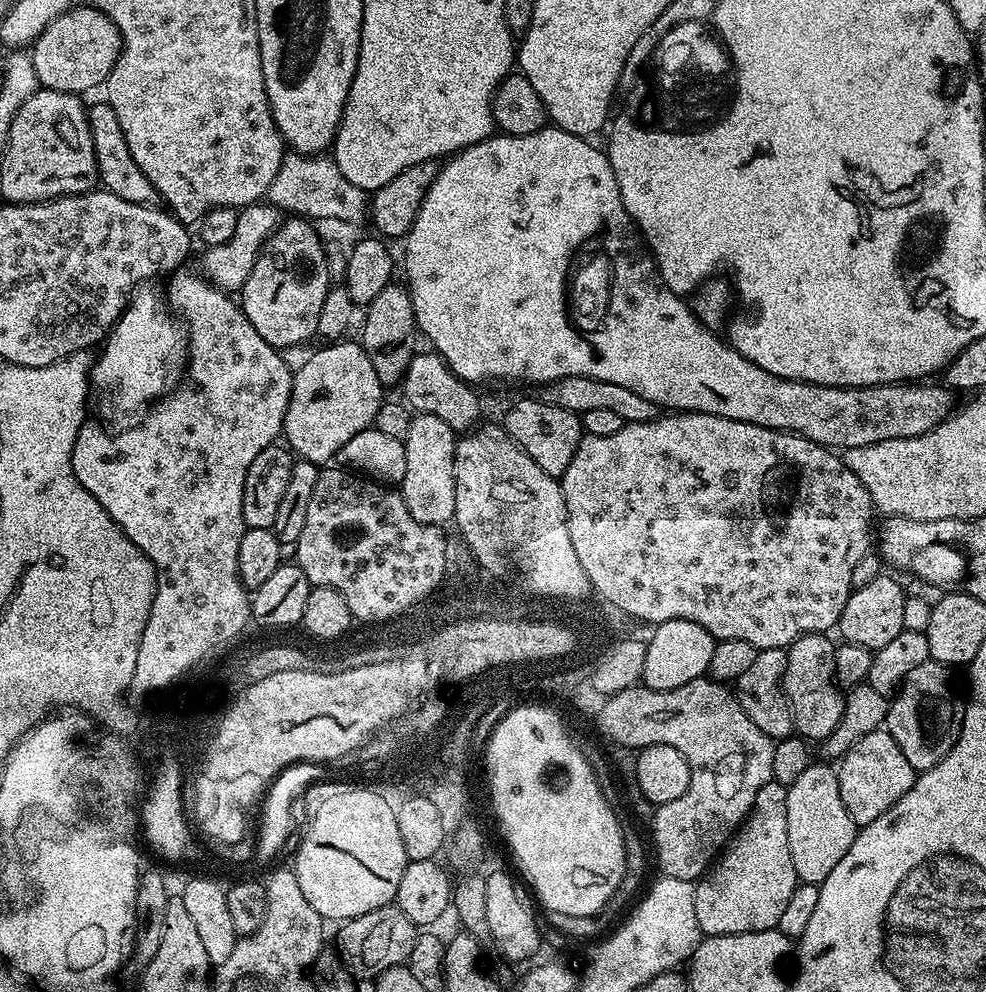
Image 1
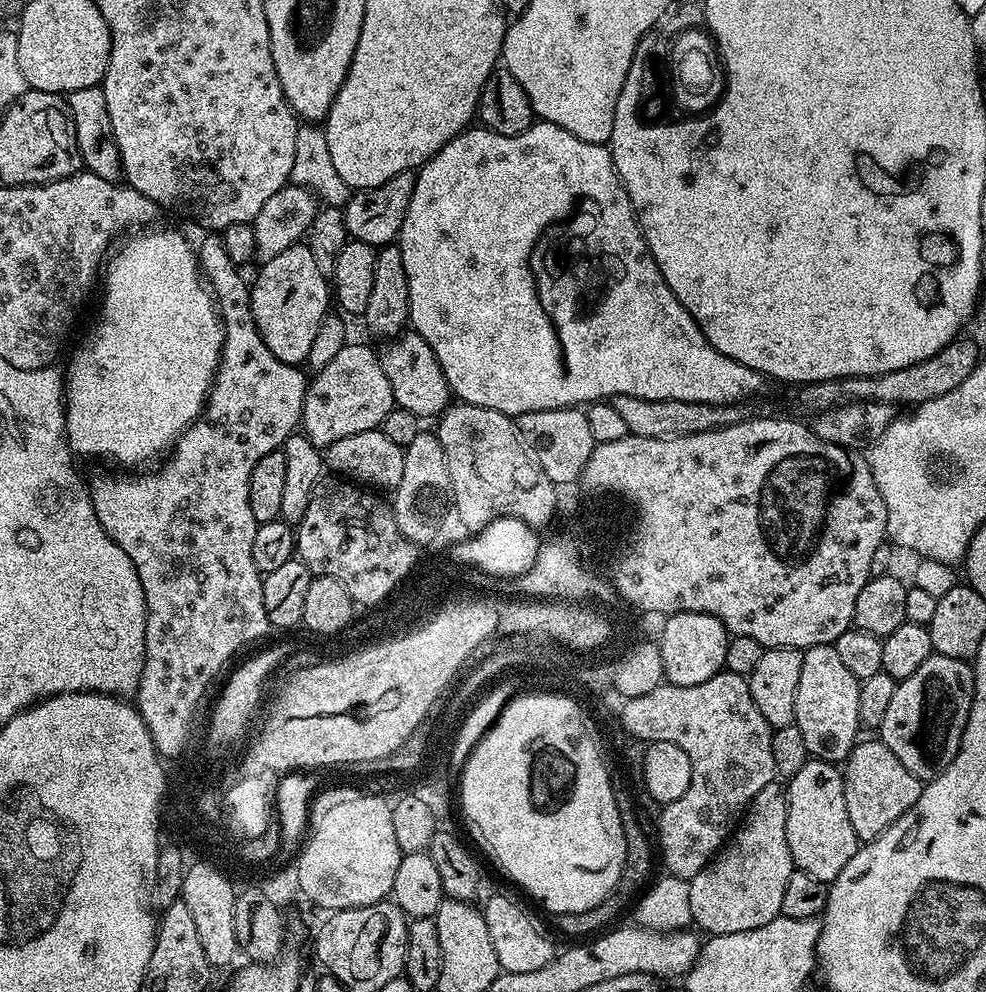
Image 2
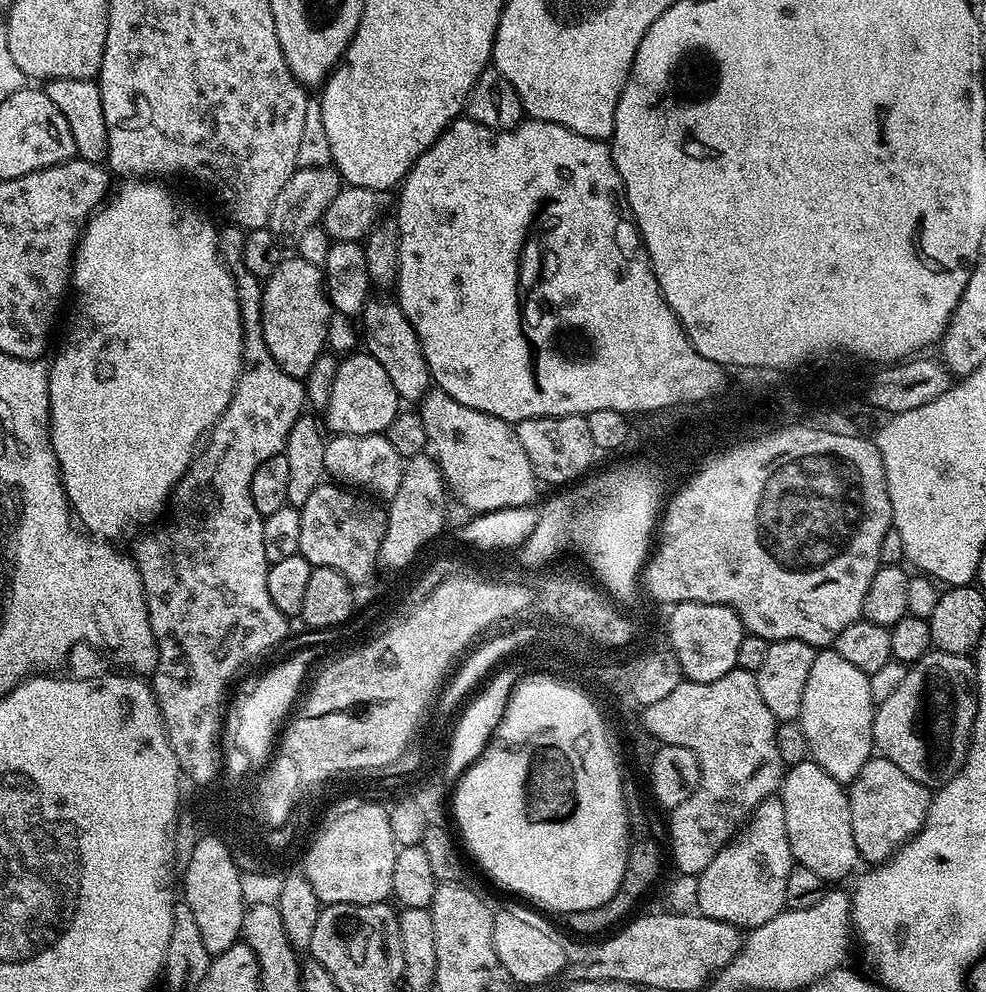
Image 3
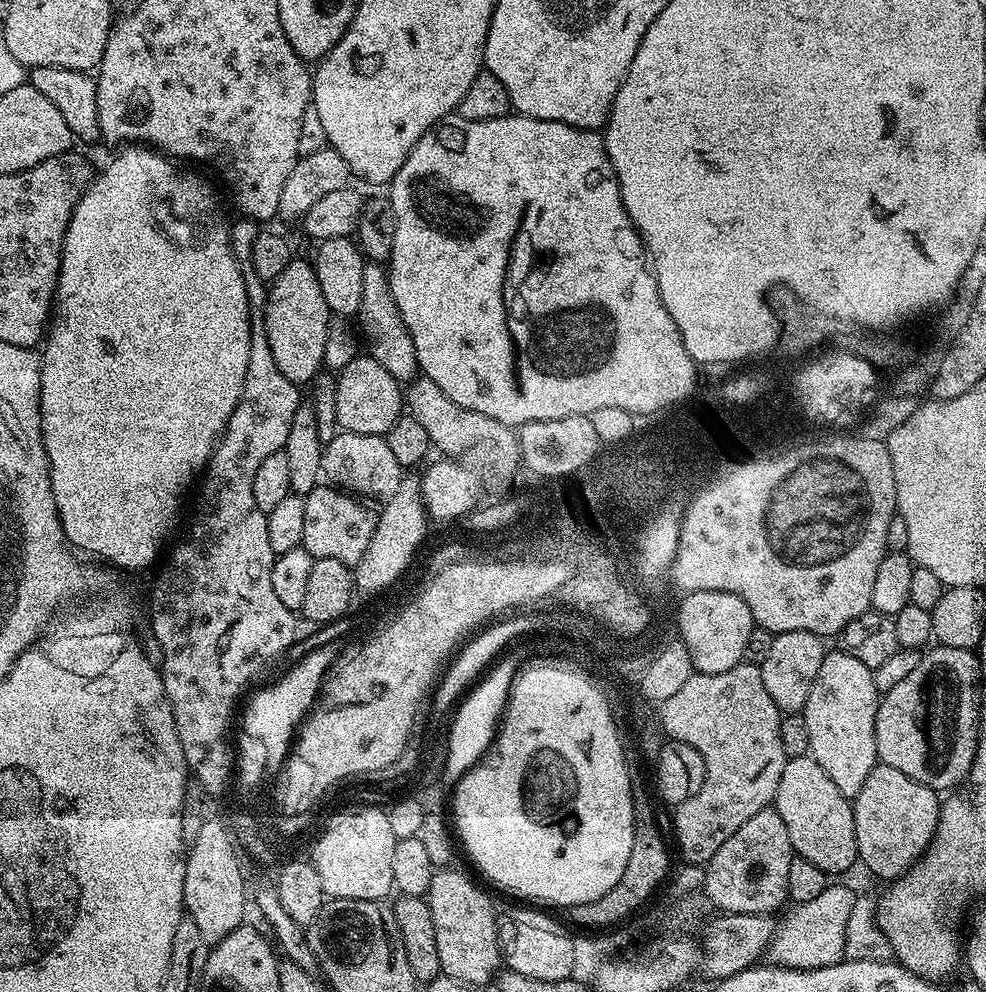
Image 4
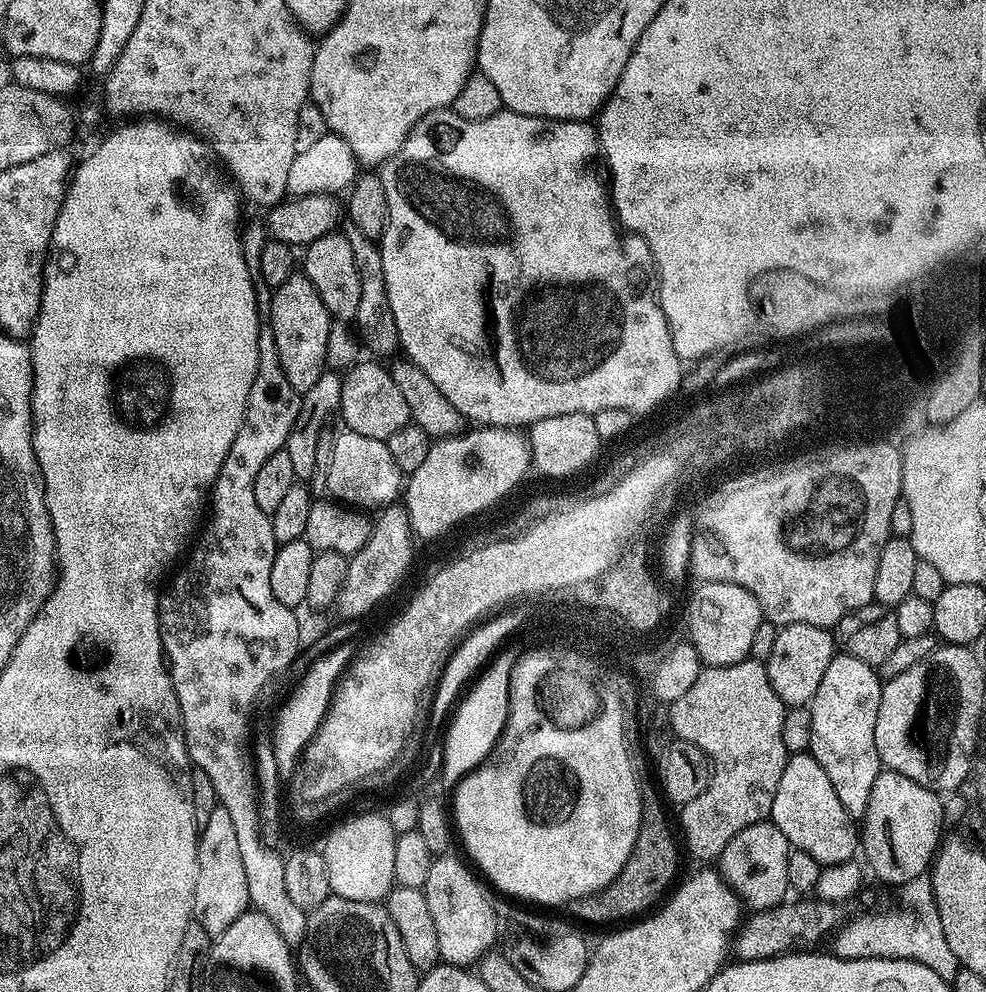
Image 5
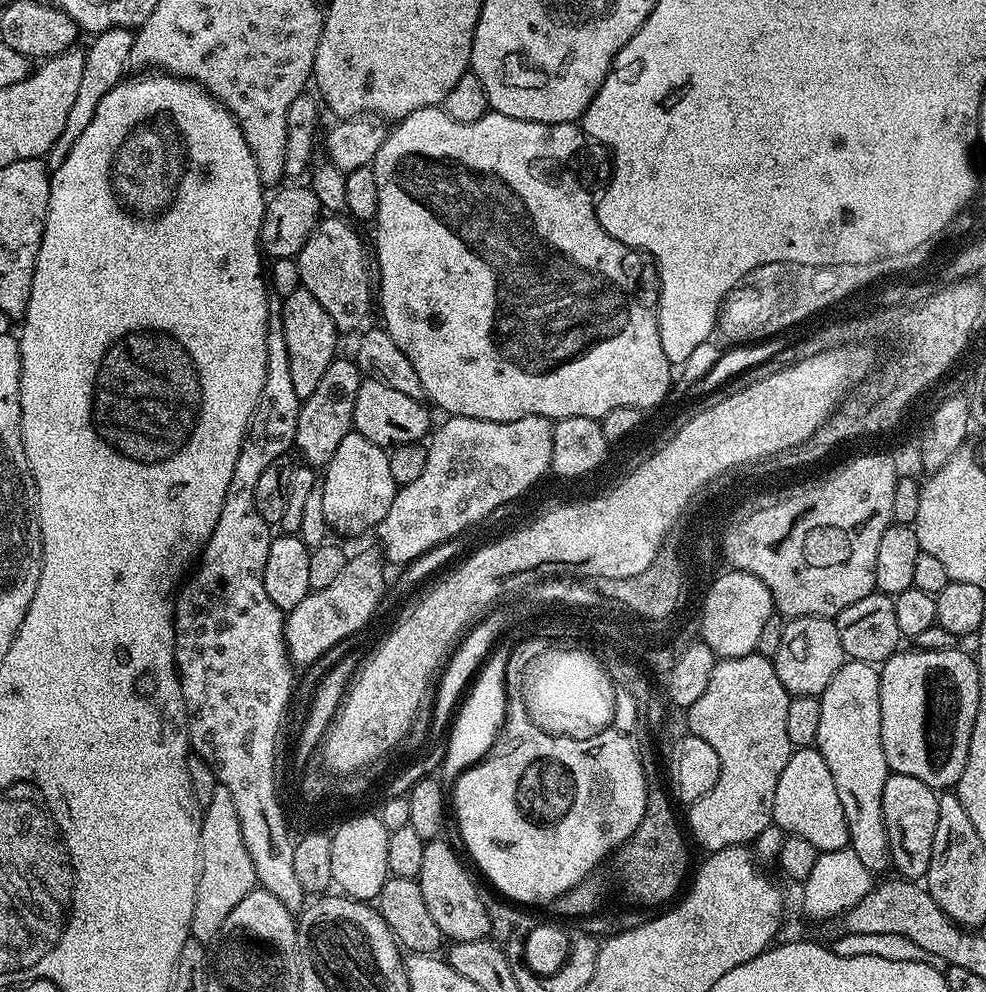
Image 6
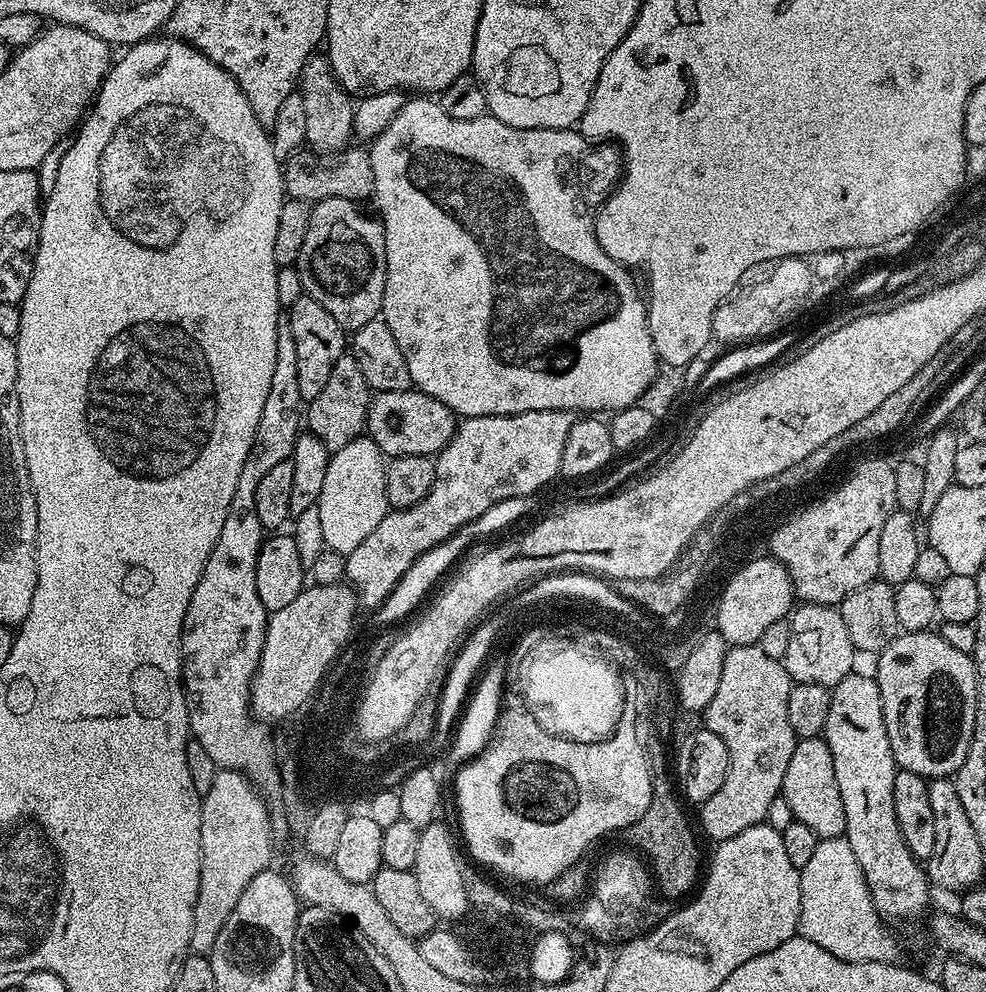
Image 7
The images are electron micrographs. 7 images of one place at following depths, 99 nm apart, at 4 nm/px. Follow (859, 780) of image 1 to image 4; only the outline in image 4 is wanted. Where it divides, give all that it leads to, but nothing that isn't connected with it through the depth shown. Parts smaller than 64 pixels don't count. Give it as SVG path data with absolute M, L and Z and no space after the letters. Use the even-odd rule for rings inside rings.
M877 763L870 770L866 782L862 782L862 790L851 801L854 814L854 834L856 835L856 854L859 863L865 864L878 879L883 882L899 880L932 842L932 835L940 821L940 806L942 803L937 789L926 786L922 782L914 782L914 778L906 778L902 770L894 770L894 766Z

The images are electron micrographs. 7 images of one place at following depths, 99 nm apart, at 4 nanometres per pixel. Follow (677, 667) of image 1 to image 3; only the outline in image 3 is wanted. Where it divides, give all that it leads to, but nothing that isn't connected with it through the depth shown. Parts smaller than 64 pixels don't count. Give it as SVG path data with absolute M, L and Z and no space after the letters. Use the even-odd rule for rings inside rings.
M686 602L676 605L676 616L666 619L666 635L684 680L709 684L722 678L738 662L738 646L746 634L738 614L725 604Z

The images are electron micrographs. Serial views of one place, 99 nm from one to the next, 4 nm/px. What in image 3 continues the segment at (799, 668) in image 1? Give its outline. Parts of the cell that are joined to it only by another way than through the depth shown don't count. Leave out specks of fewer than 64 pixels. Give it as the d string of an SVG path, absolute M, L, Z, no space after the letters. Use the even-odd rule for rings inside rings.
M835 650L817 651L814 666L810 666L810 675L806 677L806 690L802 690L802 710L798 723L806 734L806 742L811 759L822 770L826 770L838 783L848 786L852 779L862 770L862 766L874 755L872 723L876 717L877 705L872 703L869 676L858 666L853 666Z

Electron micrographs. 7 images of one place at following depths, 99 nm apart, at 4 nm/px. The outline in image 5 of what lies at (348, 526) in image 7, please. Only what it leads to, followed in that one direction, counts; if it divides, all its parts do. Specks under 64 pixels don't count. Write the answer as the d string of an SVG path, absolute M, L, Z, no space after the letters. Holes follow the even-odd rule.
M357 432L341 433L336 436L333 462L327 472L327 493L335 501L358 510L380 510L393 505L403 489L404 476L395 465L387 443Z

